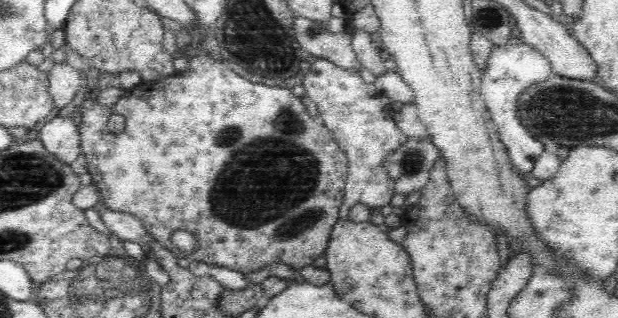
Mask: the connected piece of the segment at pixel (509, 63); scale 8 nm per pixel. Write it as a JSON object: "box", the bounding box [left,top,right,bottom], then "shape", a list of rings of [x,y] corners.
{"box":[481,44,552,175],"shape":[[[505,44],[493,48],[487,68],[482,72],[481,94],[488,112],[498,130],[498,136],[506,148],[510,166],[518,175],[528,175],[532,172],[535,161],[548,149],[546,144],[535,139],[525,125],[519,121],[517,102],[523,90],[533,87],[534,84],[544,82],[552,76],[552,67],[549,60],[541,55],[529,44]]]}

